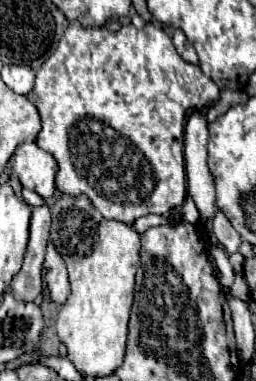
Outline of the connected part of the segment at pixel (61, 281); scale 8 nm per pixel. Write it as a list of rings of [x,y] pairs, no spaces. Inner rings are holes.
[[[53,244],[47,246],[43,266],[47,270],[45,272],[45,282],[47,282],[47,288],[49,288],[49,296],[57,306],[61,306],[63,300],[67,300],[67,296],[69,296],[69,280],[67,280],[65,262],[61,260],[61,256],[55,250]]]

